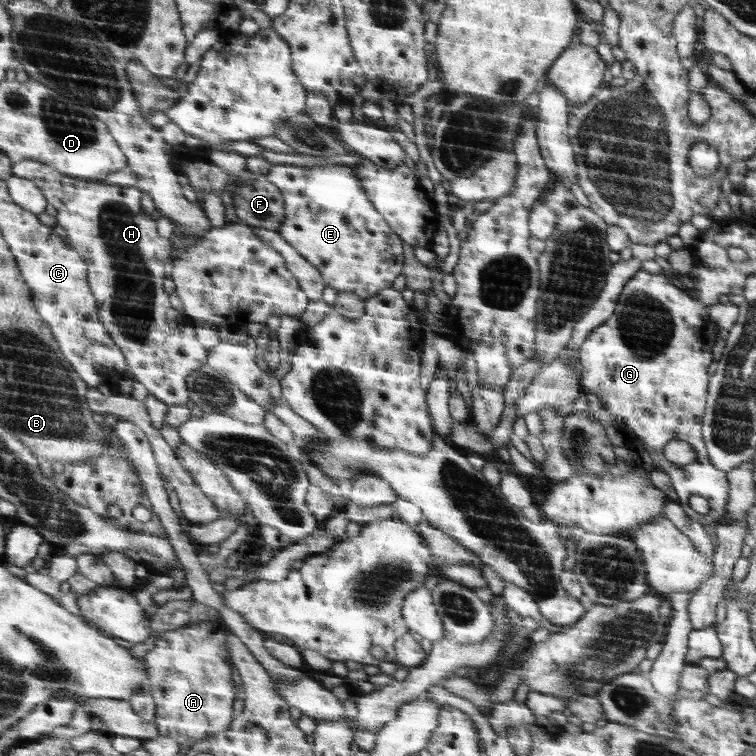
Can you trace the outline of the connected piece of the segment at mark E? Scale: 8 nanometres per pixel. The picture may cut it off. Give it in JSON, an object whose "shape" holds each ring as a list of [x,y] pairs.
{"shape":[[[276,164],[274,170],[271,168],[265,176],[268,182],[280,188],[284,196],[286,218],[277,233],[284,234],[286,241],[320,271],[330,288],[335,288],[338,292],[357,294],[365,301],[375,297],[381,290],[392,287],[392,282],[396,280],[396,276],[402,272],[404,266],[402,240],[368,199],[367,192],[360,186],[360,180],[352,168],[346,166],[302,168],[302,166]]]}

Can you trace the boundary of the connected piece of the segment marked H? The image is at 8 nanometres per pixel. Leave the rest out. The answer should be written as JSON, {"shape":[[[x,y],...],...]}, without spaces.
{"shape":[[[32,159],[17,162],[15,174],[29,178],[42,188],[50,204],[58,210],[58,223],[67,231],[70,244],[74,244],[90,266],[89,280],[92,290],[96,290],[96,298],[102,304],[100,314],[104,326],[120,348],[127,355],[127,363],[133,378],[142,383],[149,393],[162,401],[168,408],[186,405],[189,400],[187,376],[206,364],[206,354],[210,351],[202,348],[194,336],[194,326],[189,316],[178,312],[170,306],[168,294],[162,288],[164,276],[164,260],[170,258],[173,242],[156,234],[156,222],[150,213],[140,208],[140,190],[132,186],[115,186],[115,184],[98,184],[98,181],[70,176],[48,163]]]}

